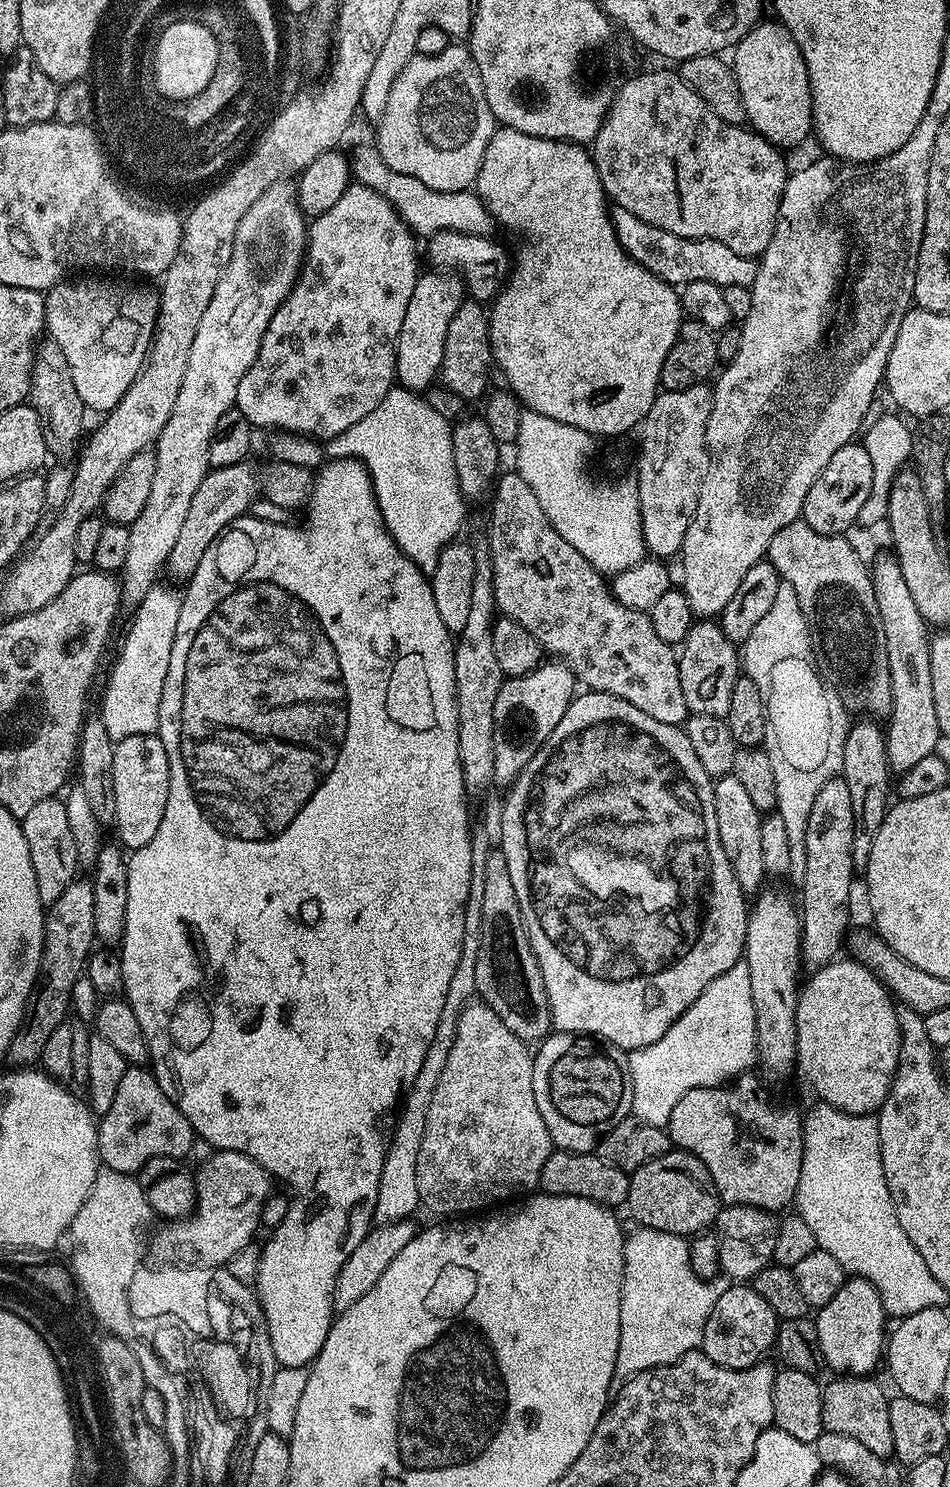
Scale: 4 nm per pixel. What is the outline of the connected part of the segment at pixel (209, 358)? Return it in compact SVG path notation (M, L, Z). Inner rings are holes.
M287 179L270 186L270 190L266 190L266 194L262 194L262 198L258 198L258 202L254 202L246 214L242 214L242 222L238 222L230 262L218 278L218 286L214 286L214 298L210 298L210 306L206 306L206 314L202 314L202 323L198 326L198 335L194 337L194 346L190 346L190 359L186 362L186 374L182 374L178 402L174 402L174 410L166 426L162 426L162 434L154 445L156 473L150 499L146 501L142 514L138 514L136 521L130 525L130 550L122 569L122 600L125 605L140 604L157 583L156 575L167 565L168 555L170 550L174 550L174 541L182 531L190 502L204 476L210 471L208 451L214 426L218 426L218 418L222 418L226 410L234 407L238 382L242 374L254 366L254 358L258 358L258 350L262 346L266 326L270 326L270 318L274 318L278 306L282 306L296 285L296 277L300 275L304 263L309 227L306 213L296 201L296 185Z

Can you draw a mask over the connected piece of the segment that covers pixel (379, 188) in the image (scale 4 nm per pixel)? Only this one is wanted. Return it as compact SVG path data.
M371 143L360 144L350 152L350 163L355 183L365 184L370 186L370 190L382 193L417 237L427 238L439 232L493 235L493 216L488 213L487 206L480 201L475 191L430 190L430 186L418 182L418 178L410 178L410 174L398 174L398 170L386 166L382 154Z

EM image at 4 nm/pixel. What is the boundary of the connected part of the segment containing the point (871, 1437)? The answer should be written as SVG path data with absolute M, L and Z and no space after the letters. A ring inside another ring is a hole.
M843 1374L837 1375L836 1380L832 1380L829 1384L825 1383L822 1388L822 1426L825 1432L833 1432L834 1434L846 1434L850 1438L857 1439L858 1442L862 1442L862 1446L869 1447L870 1450L874 1450L874 1454L888 1458L894 1453L894 1434L890 1431L890 1406L888 1401L890 1399L889 1393L884 1393L884 1388L878 1381L872 1380L876 1378L869 1378L868 1376L845 1376Z

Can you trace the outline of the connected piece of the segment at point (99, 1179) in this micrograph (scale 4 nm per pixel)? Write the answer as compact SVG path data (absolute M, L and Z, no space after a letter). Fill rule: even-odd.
M101 1170L96 1173L96 1181L78 1214L72 1219L70 1240L72 1236L72 1274L79 1274L84 1288L88 1291L93 1308L99 1312L100 1319L107 1321L112 1328L125 1335L131 1335L125 1326L125 1312L130 1308L128 1287L134 1276L136 1264L132 1260L132 1248L143 1249L146 1244L144 1235L148 1232L148 1223L154 1220L150 1202L146 1202L146 1194L142 1190L139 1179L127 1172L110 1172Z

